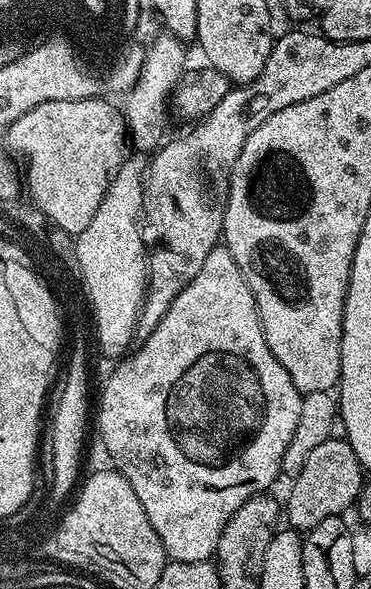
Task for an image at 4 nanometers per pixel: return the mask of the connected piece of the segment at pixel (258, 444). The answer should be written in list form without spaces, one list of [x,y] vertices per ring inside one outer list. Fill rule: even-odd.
[[[218,245],[202,261],[202,269],[174,297],[170,309],[166,309],[166,317],[158,321],[158,325],[149,335],[143,336],[140,348],[123,360],[124,364],[104,383],[104,392],[100,395],[100,439],[113,459],[115,470],[130,481],[130,489],[138,493],[138,501],[142,501],[142,509],[146,509],[146,517],[150,517],[150,525],[154,525],[154,533],[164,546],[165,556],[178,563],[206,563],[216,554],[216,546],[222,537],[222,531],[238,513],[238,509],[255,495],[267,492],[268,486],[281,474],[282,457],[286,453],[286,445],[290,445],[290,437],[294,437],[294,429],[298,429],[298,413],[302,413],[302,393],[290,381],[290,373],[282,369],[278,357],[270,353],[270,345],[266,345],[266,337],[262,333],[262,325],[258,317],[258,309],[254,297],[250,293],[248,283],[236,264],[236,258],[230,254],[227,246]]]

